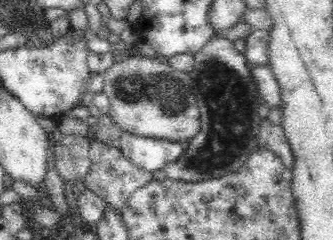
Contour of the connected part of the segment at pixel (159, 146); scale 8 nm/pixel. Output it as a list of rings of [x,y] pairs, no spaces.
[[[129,132],[121,134],[119,148],[131,163],[150,172],[164,169],[168,163],[177,161],[184,152],[177,141],[143,137]]]

